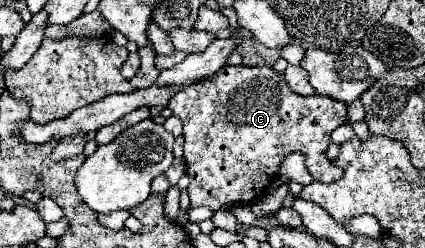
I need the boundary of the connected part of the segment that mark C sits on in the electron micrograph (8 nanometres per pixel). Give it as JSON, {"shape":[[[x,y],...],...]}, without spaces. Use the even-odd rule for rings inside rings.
{"shape":[[[224,65],[224,69],[220,69],[220,73],[216,73],[212,79],[188,85],[178,91],[170,99],[170,109],[182,119],[184,125],[184,161],[186,173],[190,177],[188,195],[192,207],[206,205],[212,211],[220,211],[228,203],[254,203],[260,193],[264,193],[270,179],[278,175],[284,157],[290,153],[300,153],[304,157],[304,165],[314,181],[332,183],[342,177],[342,169],[326,157],[326,147],[330,145],[330,133],[346,123],[348,105],[344,105],[344,101],[332,101],[332,97],[318,97],[316,93],[300,97],[288,89],[284,73],[278,73],[272,67]]]}

